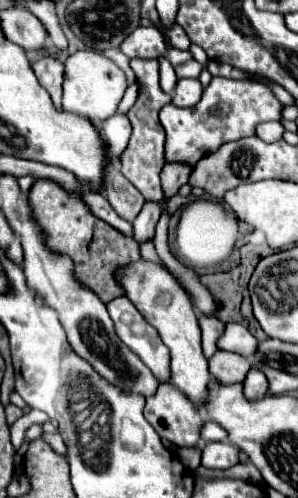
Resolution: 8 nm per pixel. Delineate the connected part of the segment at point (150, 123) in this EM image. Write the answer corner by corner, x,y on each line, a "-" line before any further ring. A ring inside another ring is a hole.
132,59
130,65
136,73
136,81
140,85
140,95
138,95
138,101
134,103
134,107
128,111
128,117
132,123
132,137
120,157
120,165
122,165
120,171
144,195
144,199
162,203
164,193
160,187
160,169
164,167
164,131
158,121
158,111
162,109
164,103
170,103
170,97
166,97
166,93
160,89
156,59

